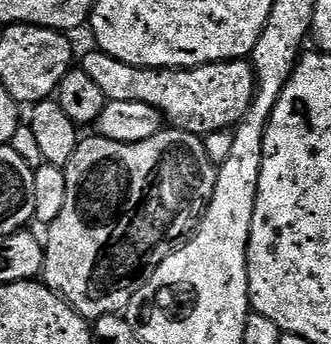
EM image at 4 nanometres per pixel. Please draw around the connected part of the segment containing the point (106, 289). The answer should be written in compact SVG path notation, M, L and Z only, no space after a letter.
M162 129L154 137L137 143L119 143L99 137L91 138L81 138L77 142L74 157L70 157L70 161L63 168L66 173L66 206L62 208L62 213L58 213L54 222L47 224L46 227L48 239L43 240L42 282L45 287L56 292L65 303L71 305L79 315L89 321L95 321L104 315L120 315L127 312L134 293L138 293L138 289L146 285L146 281L158 269L158 265L162 265L166 257L173 255L178 248L183 247L185 242L195 235L197 229L200 228L200 221L206 213L208 203L212 200L218 167L210 161L210 157L206 157L206 145L203 138L194 134L191 129Z

